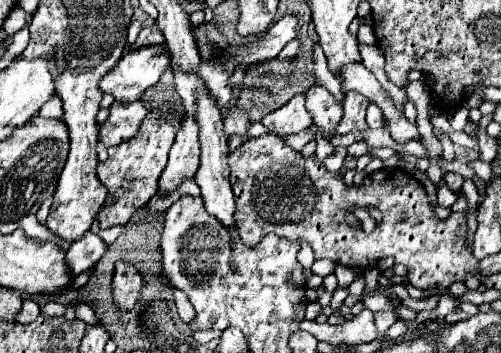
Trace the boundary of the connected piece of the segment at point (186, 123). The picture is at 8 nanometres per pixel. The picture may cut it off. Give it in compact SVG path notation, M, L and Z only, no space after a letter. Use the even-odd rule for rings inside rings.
M185 116L169 152L167 168L159 178L159 192L171 194L185 176L193 178L199 164L199 126L195 116Z

